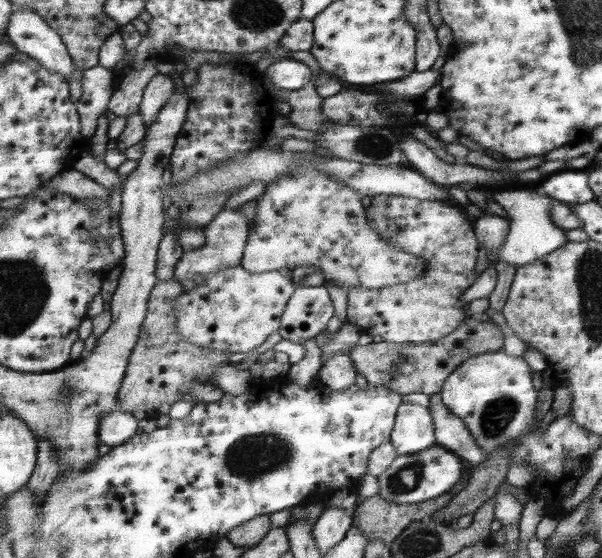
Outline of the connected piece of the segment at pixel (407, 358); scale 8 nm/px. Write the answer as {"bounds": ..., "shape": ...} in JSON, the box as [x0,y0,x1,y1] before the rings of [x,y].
{"bounds":[347,316,503,398],"shape":[[[467,316],[452,333],[436,342],[371,342],[365,345],[352,345],[347,353],[356,374],[363,375],[367,384],[383,386],[395,394],[419,392],[428,398],[430,394],[437,394],[443,388],[444,380],[463,361],[481,353],[501,351],[502,346],[503,335],[491,321],[478,322]]]}

